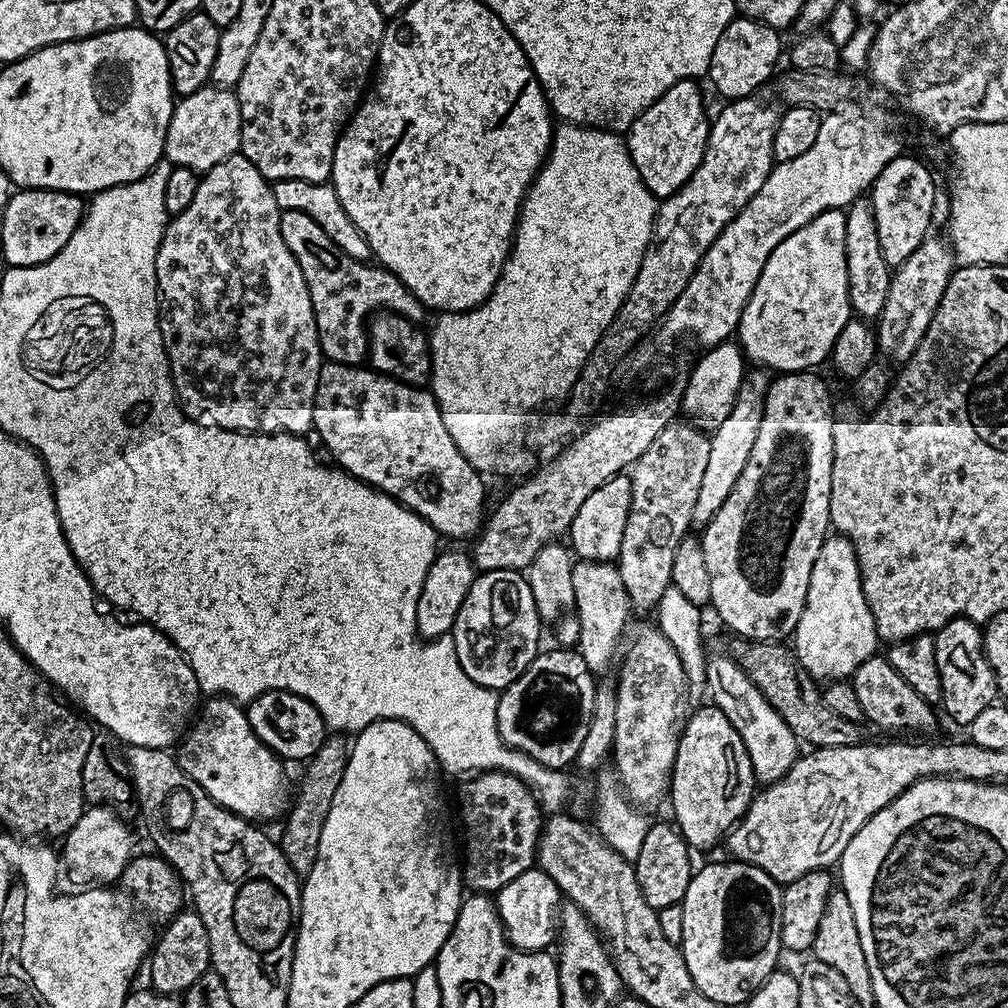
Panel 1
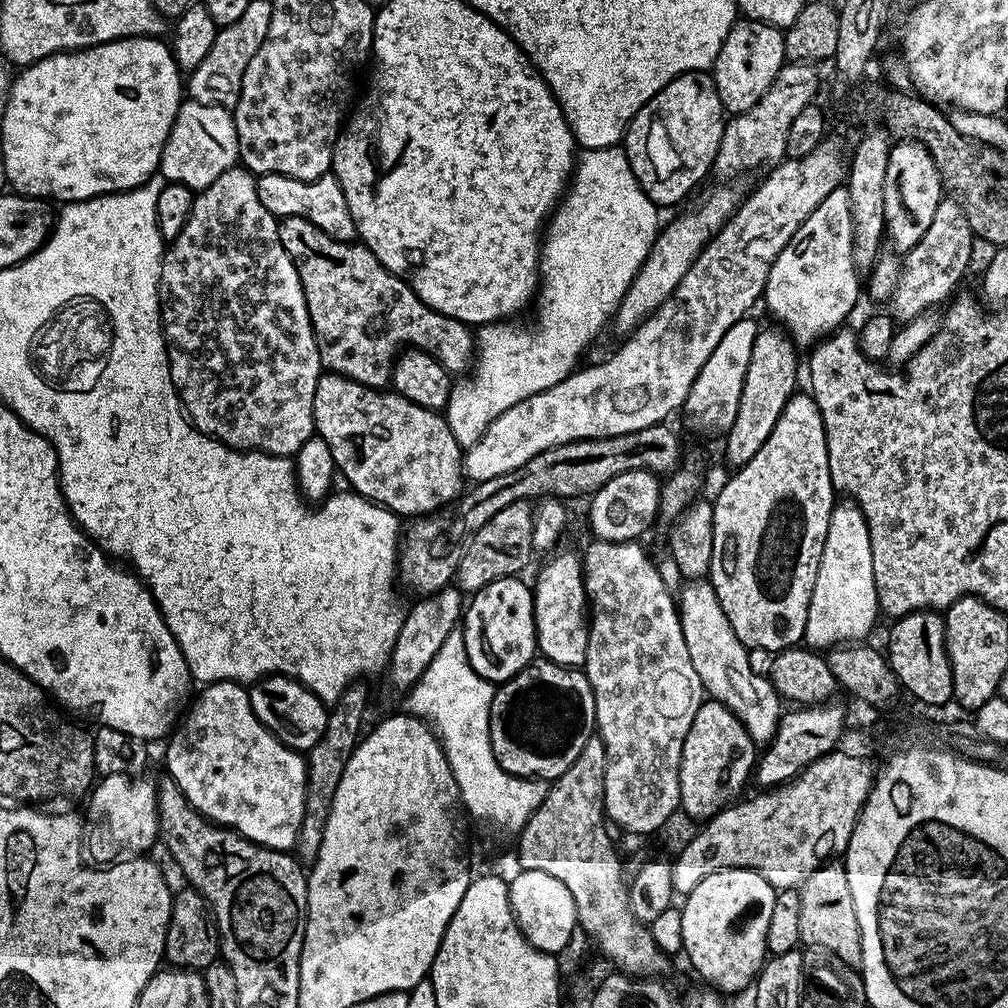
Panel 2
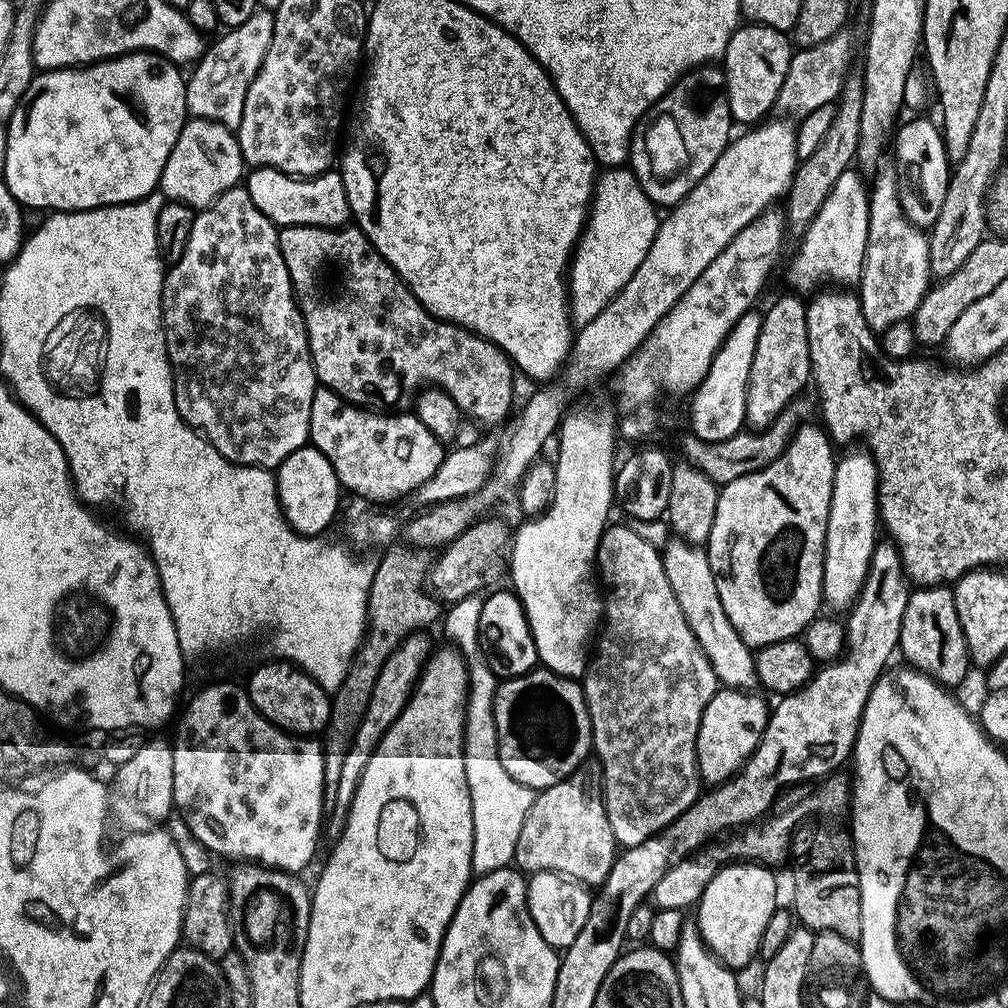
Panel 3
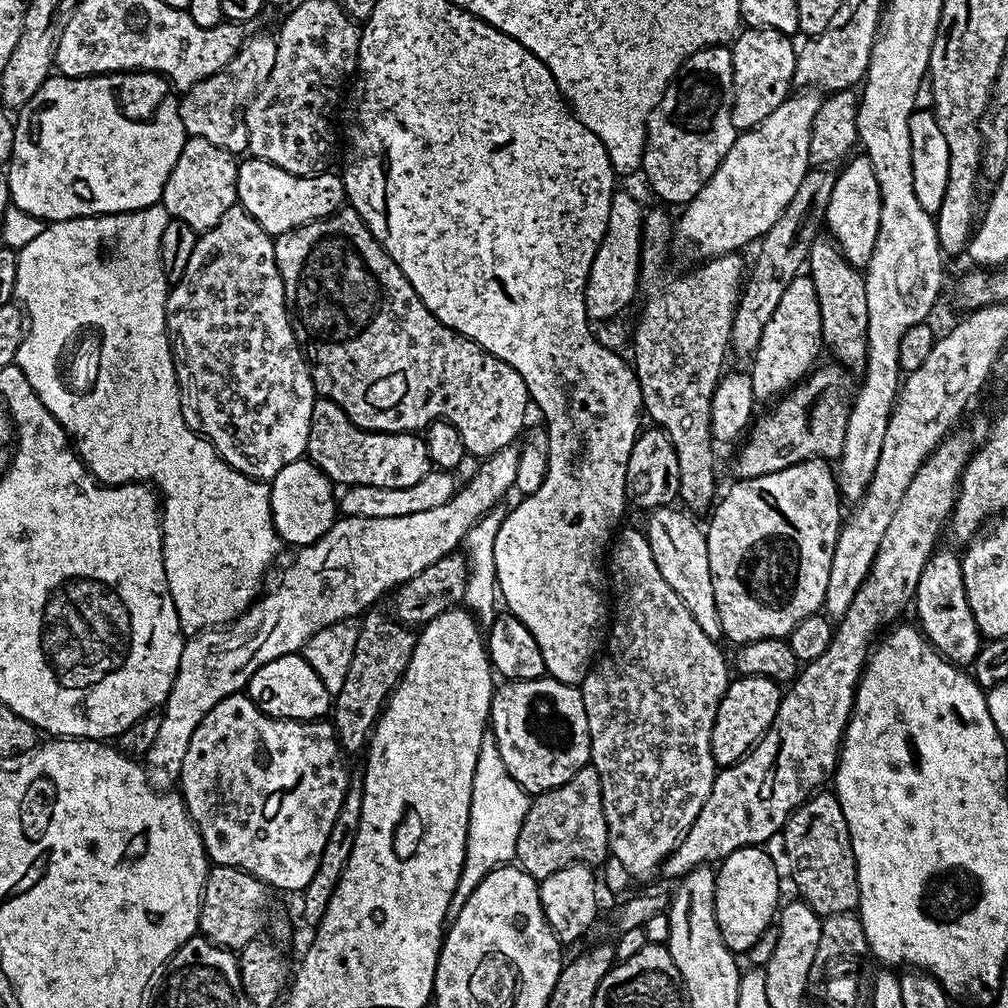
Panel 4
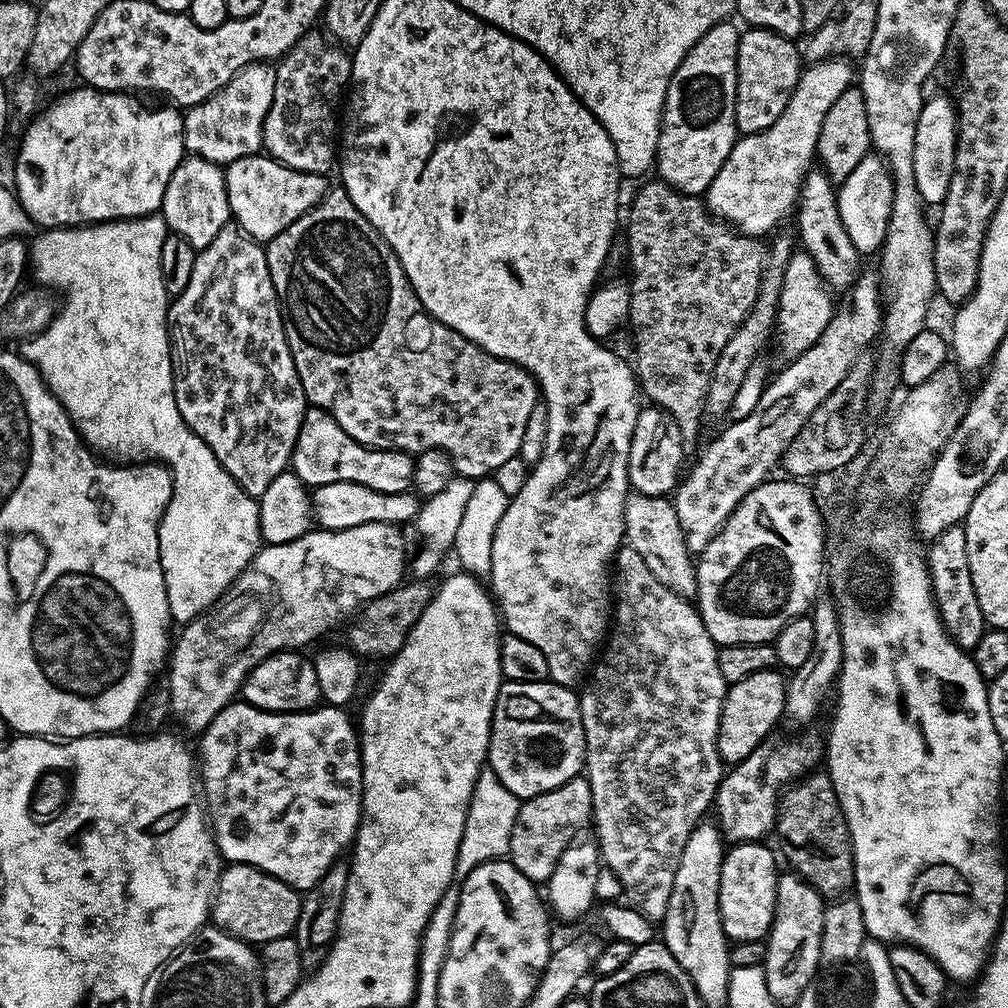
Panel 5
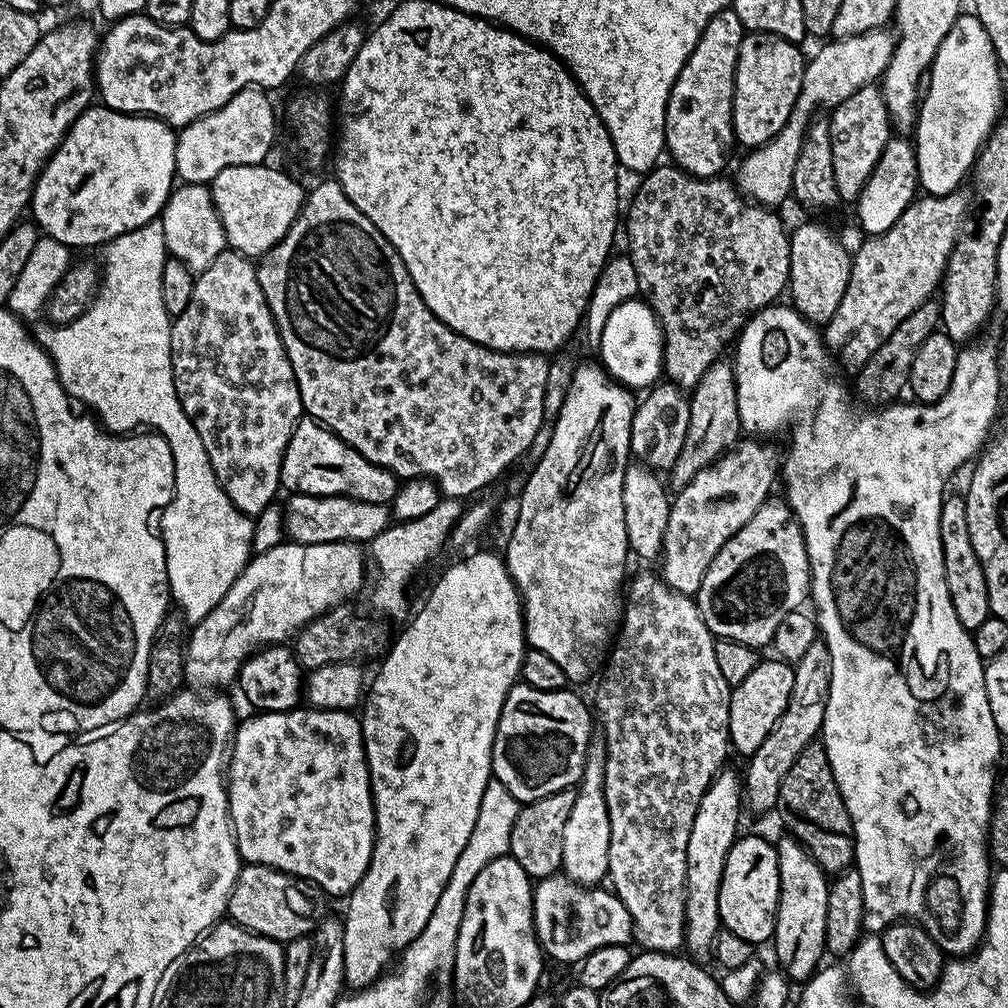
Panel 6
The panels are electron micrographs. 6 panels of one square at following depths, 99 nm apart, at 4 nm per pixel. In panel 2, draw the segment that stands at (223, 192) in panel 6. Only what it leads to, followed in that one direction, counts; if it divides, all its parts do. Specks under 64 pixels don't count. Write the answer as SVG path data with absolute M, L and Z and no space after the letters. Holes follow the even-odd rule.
M271 172L259 177L256 185L258 198L262 198L262 206L266 206L272 216L306 218L337 242L352 242L357 239L356 224L352 221L346 194L334 174L319 176L317 180L299 180Z

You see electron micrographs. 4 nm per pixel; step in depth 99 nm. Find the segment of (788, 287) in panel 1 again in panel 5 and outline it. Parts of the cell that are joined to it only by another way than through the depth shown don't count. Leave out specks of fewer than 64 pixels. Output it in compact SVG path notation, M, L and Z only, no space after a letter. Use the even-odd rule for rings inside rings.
M869 154L854 166L850 178L838 186L838 214L842 214L842 226L850 234L850 242L861 254L879 253L884 246L884 235L890 222L890 210L894 202L894 186L888 165L879 155Z

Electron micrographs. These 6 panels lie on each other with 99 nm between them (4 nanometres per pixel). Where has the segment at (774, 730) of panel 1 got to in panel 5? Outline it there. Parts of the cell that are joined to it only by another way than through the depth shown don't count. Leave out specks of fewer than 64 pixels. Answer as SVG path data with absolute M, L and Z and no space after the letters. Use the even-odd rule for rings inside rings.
M629 495L624 507L624 534L627 547L638 550L658 579L675 590L679 596L692 598L696 595L696 566L693 553L688 551L682 526L678 522L676 505L663 496Z

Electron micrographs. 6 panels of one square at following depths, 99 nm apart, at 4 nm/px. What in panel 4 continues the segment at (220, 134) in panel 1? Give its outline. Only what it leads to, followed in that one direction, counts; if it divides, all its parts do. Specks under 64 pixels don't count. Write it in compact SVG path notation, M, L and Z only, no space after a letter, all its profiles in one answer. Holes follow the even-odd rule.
M197 136L185 139L182 154L178 154L178 162L174 162L174 170L170 170L160 195L160 203L164 205L169 217L186 222L186 226L198 234L213 228L222 214L226 214L226 210L237 203L237 163L233 153L214 146L214 142L206 142Z

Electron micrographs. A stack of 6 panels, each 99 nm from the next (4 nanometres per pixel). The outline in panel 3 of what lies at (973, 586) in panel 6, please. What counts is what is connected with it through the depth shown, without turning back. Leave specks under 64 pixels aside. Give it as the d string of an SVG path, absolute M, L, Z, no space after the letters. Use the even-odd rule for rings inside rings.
M920 586L909 595L906 602L906 614L902 614L902 630L900 631L899 655L904 655L903 663L918 672L926 673L931 680L949 689L956 687L968 676L970 661L966 638L962 634L962 622L958 622L956 609L956 593L948 586Z

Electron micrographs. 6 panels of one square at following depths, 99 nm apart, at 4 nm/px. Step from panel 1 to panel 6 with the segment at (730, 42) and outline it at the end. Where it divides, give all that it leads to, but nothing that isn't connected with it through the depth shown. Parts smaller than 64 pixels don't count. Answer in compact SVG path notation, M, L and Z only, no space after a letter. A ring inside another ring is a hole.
M749 31L742 38L736 63L736 90L732 97L732 135L737 145L745 144L748 150L761 148L782 130L782 126L786 126L802 90L806 63L806 56L796 48L799 47L793 41L769 32Z

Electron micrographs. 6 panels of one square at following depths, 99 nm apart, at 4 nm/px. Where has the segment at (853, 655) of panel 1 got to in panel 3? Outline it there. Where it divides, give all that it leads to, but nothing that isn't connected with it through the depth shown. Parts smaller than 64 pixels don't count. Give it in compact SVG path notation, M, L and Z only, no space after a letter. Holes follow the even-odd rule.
M867 451L852 452L849 456L840 456L836 461L830 514L826 522L826 542L824 543L824 599L823 603L832 608L847 610L856 602L856 596L862 590L864 579L868 576L868 567L872 561L872 549L878 543L878 509L876 506L876 462Z

